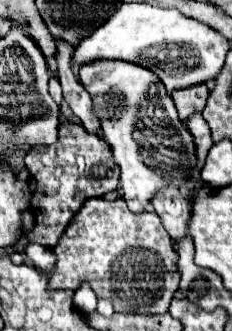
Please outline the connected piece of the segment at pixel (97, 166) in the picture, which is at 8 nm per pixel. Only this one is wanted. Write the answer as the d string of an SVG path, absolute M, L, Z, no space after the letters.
M65 121L61 123L59 141L53 147L35 147L25 157L25 167L29 171L29 185L31 185L31 213L35 215L35 229L33 235L29 235L29 241L39 243L43 247L55 247L57 239L63 235L69 221L75 217L75 213L83 207L83 203L91 197L101 197L109 191L117 189L119 183L119 167L113 163L113 155L109 151L109 145L89 131L81 123Z

